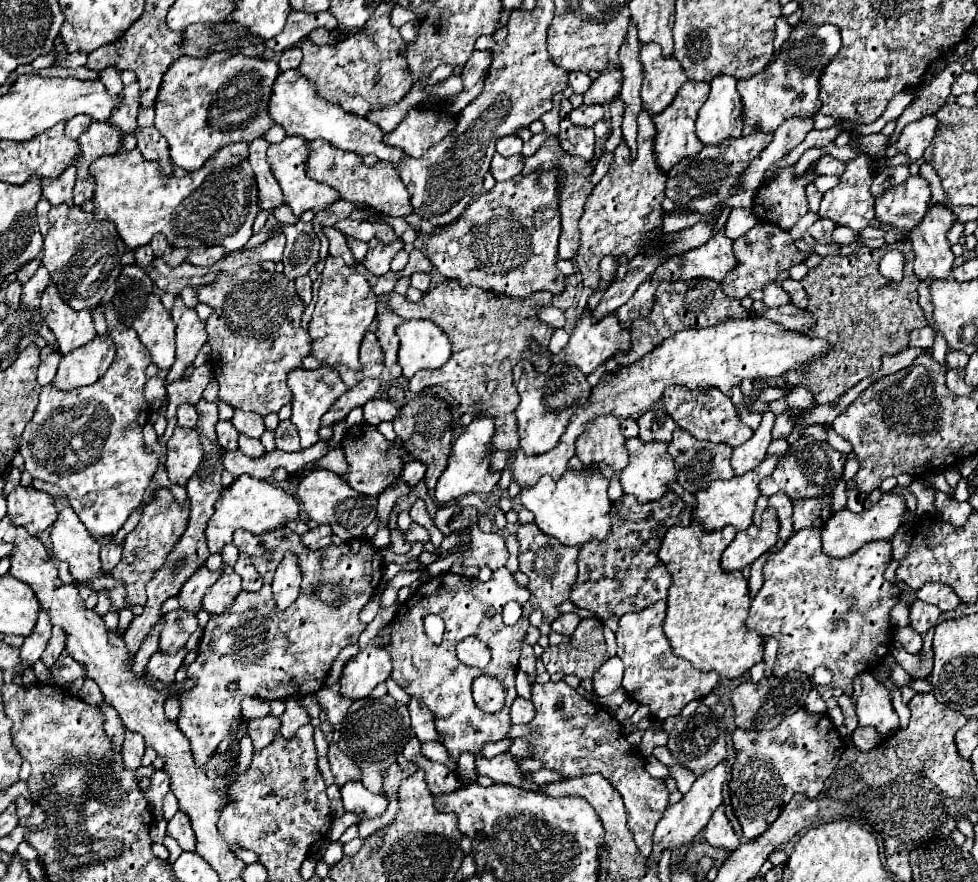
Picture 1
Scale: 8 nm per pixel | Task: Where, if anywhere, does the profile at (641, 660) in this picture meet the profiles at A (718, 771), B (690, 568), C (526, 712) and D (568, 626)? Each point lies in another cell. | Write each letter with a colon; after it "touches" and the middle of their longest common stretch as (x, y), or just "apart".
A: apart
B: touches (679, 656)
C: apart
D: apart

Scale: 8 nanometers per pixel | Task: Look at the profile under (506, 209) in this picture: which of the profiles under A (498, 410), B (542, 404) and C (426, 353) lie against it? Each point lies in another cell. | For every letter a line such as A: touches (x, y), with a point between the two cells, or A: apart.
A: touches (475, 287)
B: apart
C: apart

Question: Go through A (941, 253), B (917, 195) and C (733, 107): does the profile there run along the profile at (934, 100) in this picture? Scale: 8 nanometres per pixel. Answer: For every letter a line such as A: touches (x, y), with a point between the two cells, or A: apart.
A: apart
B: apart
C: apart

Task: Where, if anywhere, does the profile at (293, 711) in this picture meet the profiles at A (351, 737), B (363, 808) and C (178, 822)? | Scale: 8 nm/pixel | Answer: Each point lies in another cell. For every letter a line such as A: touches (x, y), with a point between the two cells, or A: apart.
A: apart
B: apart
C: apart

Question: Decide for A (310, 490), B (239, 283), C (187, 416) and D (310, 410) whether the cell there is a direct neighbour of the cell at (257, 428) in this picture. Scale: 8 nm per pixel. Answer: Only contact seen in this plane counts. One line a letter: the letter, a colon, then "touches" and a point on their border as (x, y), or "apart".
A: apart
B: touches (248, 411)
C: apart
D: apart

